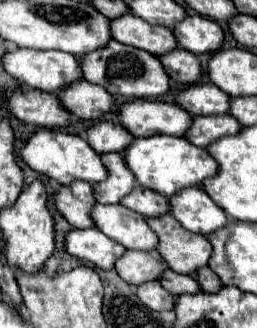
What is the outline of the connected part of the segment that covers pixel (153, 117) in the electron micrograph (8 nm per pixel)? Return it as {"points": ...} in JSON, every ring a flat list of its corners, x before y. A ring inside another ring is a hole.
{"points":[[132,100,122,104,118,114,132,136,150,136,154,132,182,136,192,120,186,110,160,100]]}

